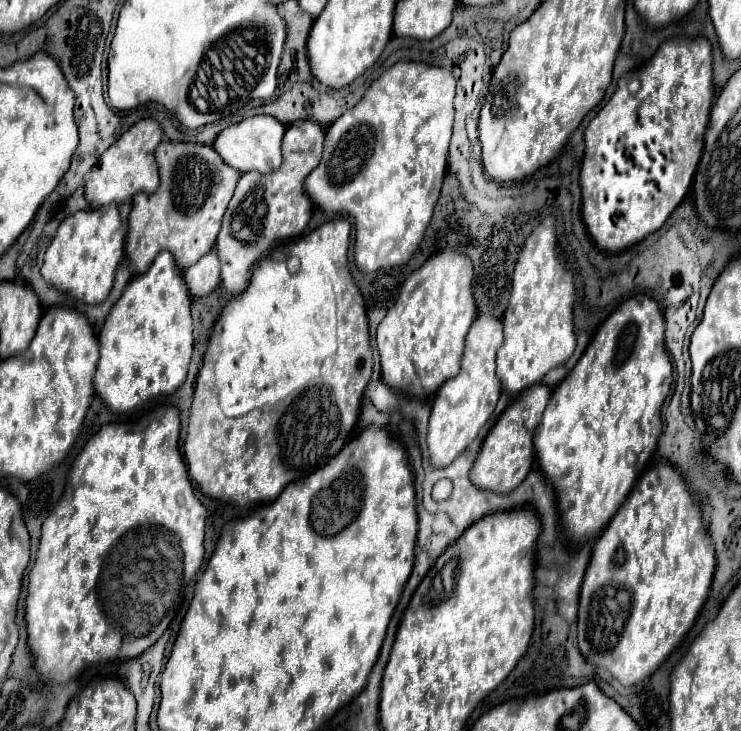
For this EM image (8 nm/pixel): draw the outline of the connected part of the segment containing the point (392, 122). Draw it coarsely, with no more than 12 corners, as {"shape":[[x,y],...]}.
{"shape":[[398,61],[326,131],[304,191],[404,265],[446,173],[448,69]]}

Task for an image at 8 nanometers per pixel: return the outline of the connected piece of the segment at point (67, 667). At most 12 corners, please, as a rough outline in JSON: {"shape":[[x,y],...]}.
{"shape":[[180,413],[104,425],[28,575],[36,671],[132,659],[204,559]]}

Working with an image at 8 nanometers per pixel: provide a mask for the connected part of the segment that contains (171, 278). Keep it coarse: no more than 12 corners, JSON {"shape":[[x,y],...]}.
{"shape":[[168,251],[100,331],[95,394],[114,413],[172,395],[194,347]]}

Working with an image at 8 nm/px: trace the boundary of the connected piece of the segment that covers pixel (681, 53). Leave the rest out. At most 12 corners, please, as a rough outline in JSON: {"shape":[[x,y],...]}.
{"shape":[[674,37],[584,131],[582,217],[602,251],[686,195],[712,47]]}

